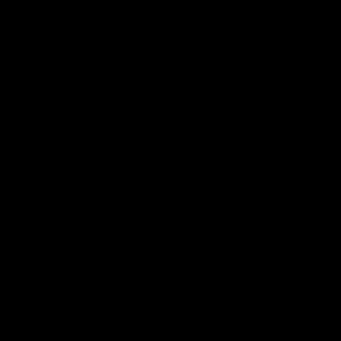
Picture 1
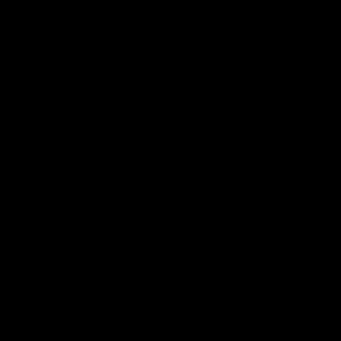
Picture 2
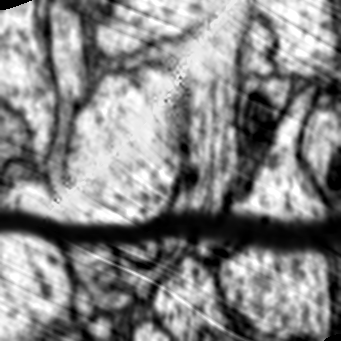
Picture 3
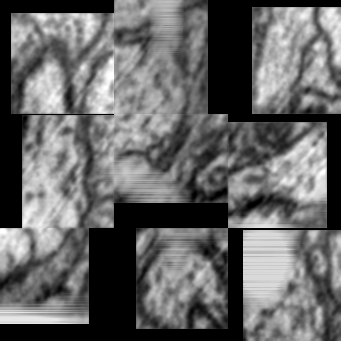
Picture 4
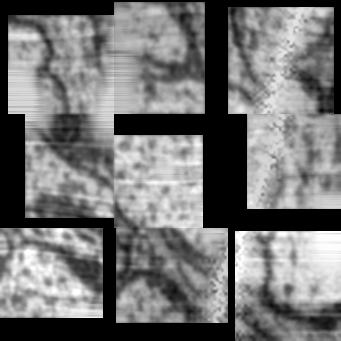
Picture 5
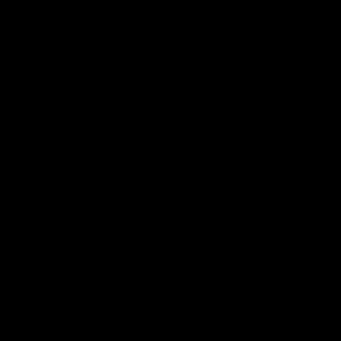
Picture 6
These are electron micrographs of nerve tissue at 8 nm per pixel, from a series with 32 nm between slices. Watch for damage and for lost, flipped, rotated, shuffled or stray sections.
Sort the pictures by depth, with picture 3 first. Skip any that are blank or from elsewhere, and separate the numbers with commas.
3, 5, 4

